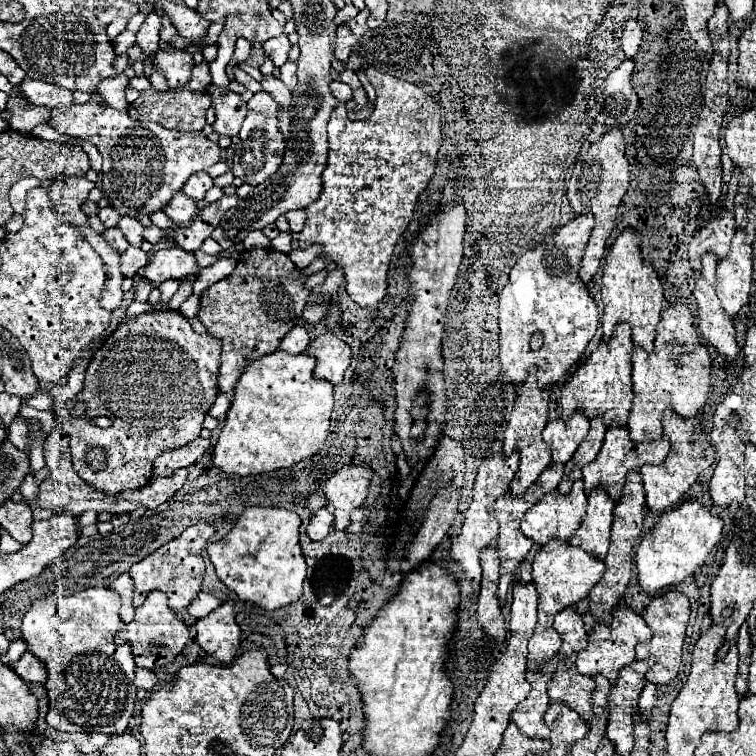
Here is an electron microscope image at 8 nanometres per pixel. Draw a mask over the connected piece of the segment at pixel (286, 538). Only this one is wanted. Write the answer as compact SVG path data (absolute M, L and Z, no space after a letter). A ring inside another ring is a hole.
M247 507L237 519L237 523L233 525L233 529L221 541L215 541L207 547L209 559L215 565L217 577L231 591L235 591L241 601L253 603L261 609L271 611L271 609L279 609L295 603L303 595L303 581L307 573L307 563L299 545L299 525L301 525L301 519L293 511L279 509L279 507Z

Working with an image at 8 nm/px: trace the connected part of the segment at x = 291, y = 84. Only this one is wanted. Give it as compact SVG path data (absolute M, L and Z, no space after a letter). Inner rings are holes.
M291 61L291 63L285 63L283 67L281 67L281 71L279 71L281 75L279 75L279 79L287 85L287 89L295 89L297 87L297 77L295 77L295 61Z

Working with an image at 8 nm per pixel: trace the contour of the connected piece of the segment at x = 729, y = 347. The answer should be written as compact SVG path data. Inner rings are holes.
M703 255L703 269L695 275L695 299L697 299L697 315L699 315L699 329L703 339L717 349L717 353L729 361L733 361L739 353L735 341L735 327L733 321L723 315L719 305L719 297L715 293L715 255Z

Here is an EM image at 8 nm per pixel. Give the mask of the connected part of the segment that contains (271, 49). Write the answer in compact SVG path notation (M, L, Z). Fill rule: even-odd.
M281 33L281 35L264 42L262 46L264 50L270 54L275 68L280 68L287 62L288 53L291 49L288 35Z

